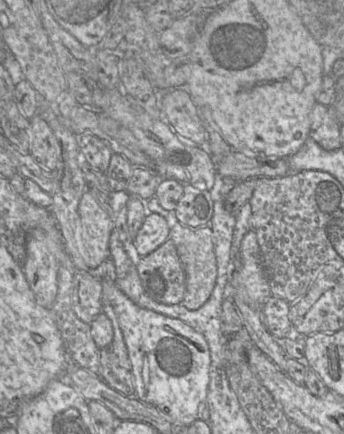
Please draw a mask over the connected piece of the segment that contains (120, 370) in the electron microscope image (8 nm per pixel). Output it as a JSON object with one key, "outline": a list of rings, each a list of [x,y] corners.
{"outline":[[[109,304],[103,305],[102,312],[111,320],[114,336],[111,344],[99,351],[100,376],[124,396],[135,396],[131,362],[117,316]]]}

